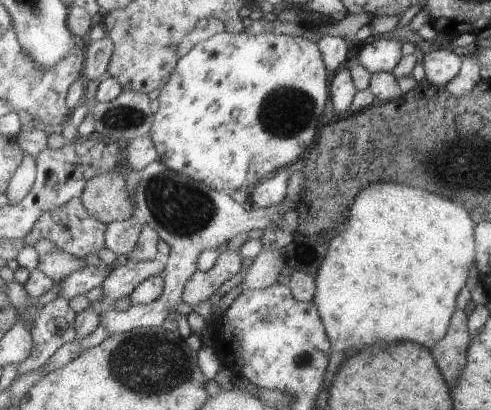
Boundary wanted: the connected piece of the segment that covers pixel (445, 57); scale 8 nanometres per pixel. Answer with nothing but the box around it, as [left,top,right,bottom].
[423,49,464,87]

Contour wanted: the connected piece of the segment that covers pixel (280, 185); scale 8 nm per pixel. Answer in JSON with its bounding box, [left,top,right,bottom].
[251,167,293,209]

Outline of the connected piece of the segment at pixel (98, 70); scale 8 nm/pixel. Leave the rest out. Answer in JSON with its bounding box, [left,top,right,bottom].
[84,34,116,80]

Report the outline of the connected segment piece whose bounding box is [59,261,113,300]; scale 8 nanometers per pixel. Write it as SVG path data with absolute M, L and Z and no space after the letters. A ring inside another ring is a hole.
M101 261L96 266L85 265L59 283L62 288L60 296L70 300L73 296L87 294L98 286L102 286L112 270L112 265Z

